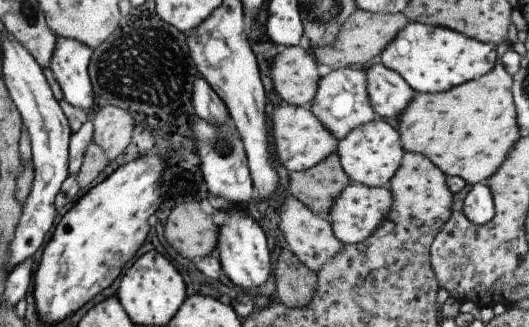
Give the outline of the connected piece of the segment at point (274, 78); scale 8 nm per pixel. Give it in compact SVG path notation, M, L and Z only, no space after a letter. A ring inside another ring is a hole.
M281 47L271 66L271 83L283 103L309 106L322 73L313 56L301 47Z

